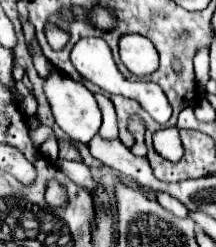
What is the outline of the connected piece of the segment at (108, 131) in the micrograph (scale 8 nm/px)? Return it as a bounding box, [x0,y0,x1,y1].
[96,94,118,140]

